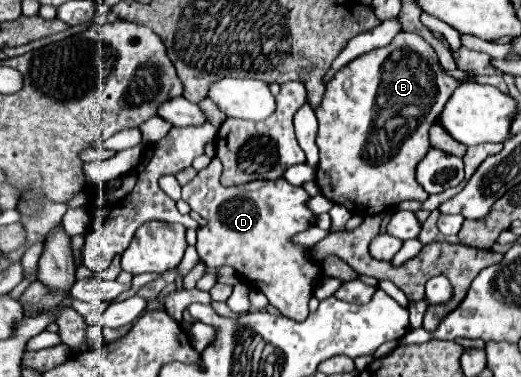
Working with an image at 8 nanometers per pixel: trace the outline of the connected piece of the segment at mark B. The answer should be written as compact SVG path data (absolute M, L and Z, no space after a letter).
M400 32L388 46L376 48L348 62L326 86L322 104L316 108L320 162L316 183L330 202L342 204L352 214L380 214L402 200L424 202L428 192L416 182L416 164L430 150L428 130L440 116L452 92L460 86L456 78L444 72L434 48L418 34Z

